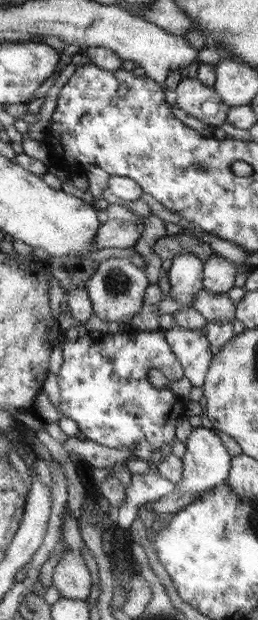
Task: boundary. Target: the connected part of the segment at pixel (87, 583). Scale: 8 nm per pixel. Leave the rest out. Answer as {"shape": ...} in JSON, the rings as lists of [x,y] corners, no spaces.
{"shape":[[[70,549],[62,554],[52,578],[61,596],[87,601],[92,586],[91,571],[79,552]]]}

